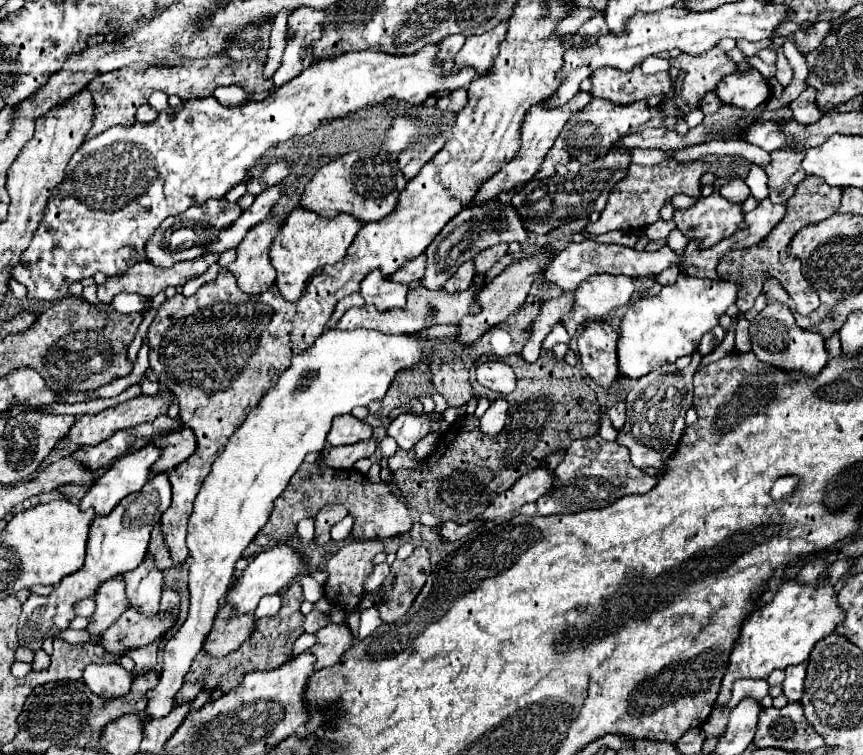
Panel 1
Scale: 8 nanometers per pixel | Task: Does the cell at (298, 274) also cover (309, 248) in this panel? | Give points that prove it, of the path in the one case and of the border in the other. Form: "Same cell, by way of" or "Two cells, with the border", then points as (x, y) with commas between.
Same cell, by way of (307, 261)

